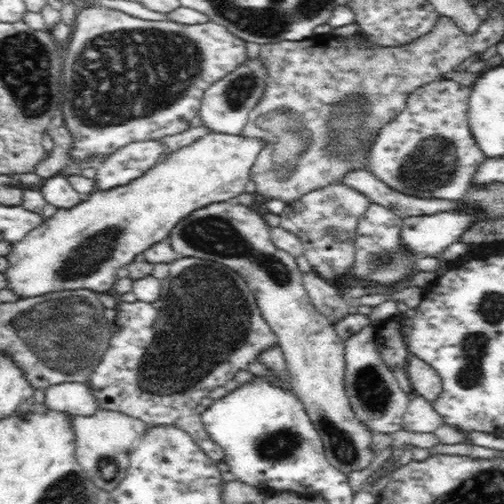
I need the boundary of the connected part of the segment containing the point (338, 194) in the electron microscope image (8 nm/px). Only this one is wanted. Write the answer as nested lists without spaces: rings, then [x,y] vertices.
[[[334,183],[286,204],[279,214],[279,226],[300,237],[304,248],[303,255],[310,266],[326,281],[333,282],[341,279],[353,266],[357,222],[370,203],[366,196],[352,187]]]

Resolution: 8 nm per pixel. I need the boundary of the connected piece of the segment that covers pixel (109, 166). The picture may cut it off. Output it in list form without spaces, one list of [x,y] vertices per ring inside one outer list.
[[[144,140],[126,144],[124,148],[110,154],[105,161],[96,164],[95,182],[97,190],[104,191],[124,186],[142,176],[169,154],[168,145],[162,140]]]

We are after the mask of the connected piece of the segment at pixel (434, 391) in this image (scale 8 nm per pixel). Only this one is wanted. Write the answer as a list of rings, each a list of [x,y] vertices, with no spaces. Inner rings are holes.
[[[416,355],[410,356],[406,368],[407,378],[411,382],[413,393],[435,401],[443,391],[440,375],[430,364]]]

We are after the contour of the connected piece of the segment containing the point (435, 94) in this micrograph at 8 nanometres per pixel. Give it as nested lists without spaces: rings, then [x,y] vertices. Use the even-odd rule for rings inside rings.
[[[439,79],[416,88],[408,95],[404,110],[376,132],[368,148],[363,168],[396,192],[421,199],[464,201],[472,187],[476,172],[486,162],[486,157],[482,155],[480,148],[477,147],[476,139],[470,132],[467,119],[471,95],[471,87],[462,86],[452,79]]]

